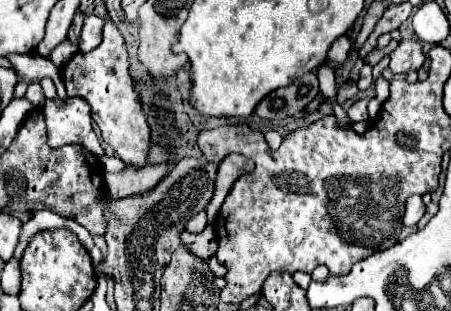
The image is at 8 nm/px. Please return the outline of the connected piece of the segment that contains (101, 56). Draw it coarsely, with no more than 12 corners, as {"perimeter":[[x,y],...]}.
{"perimeter":[[124,39],[102,43],[62,69],[70,97],[90,103],[104,141],[144,167],[150,127],[128,75]]}

